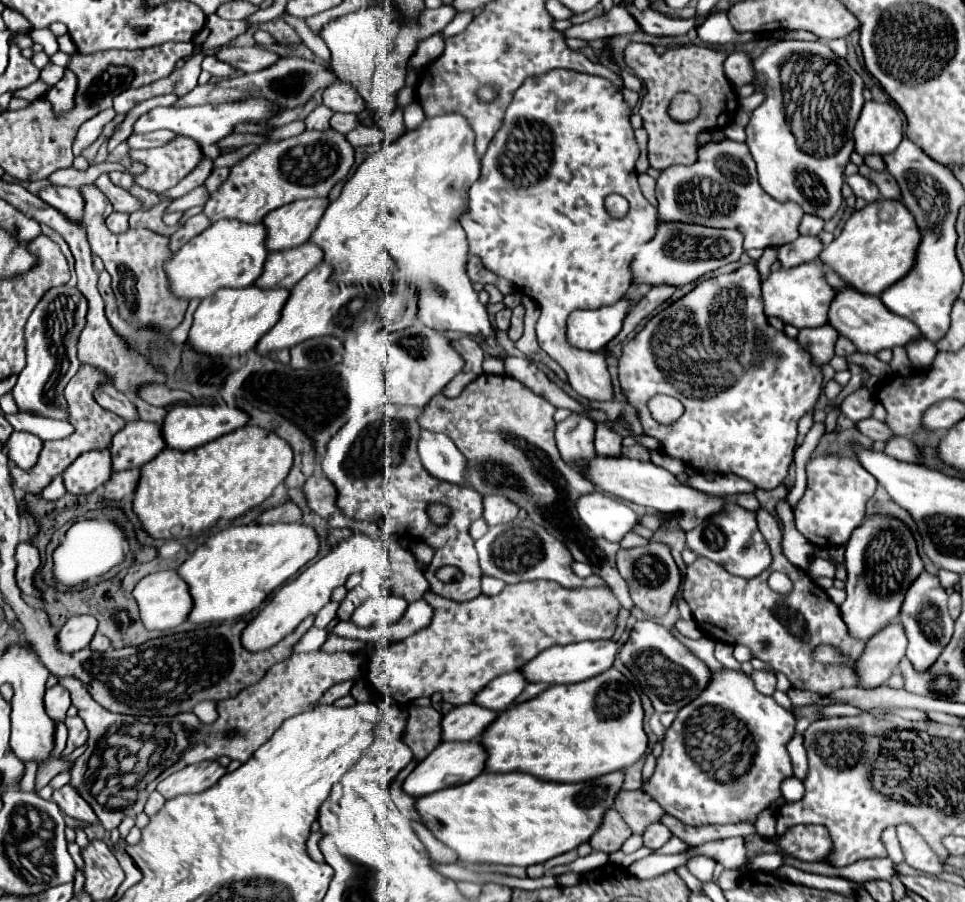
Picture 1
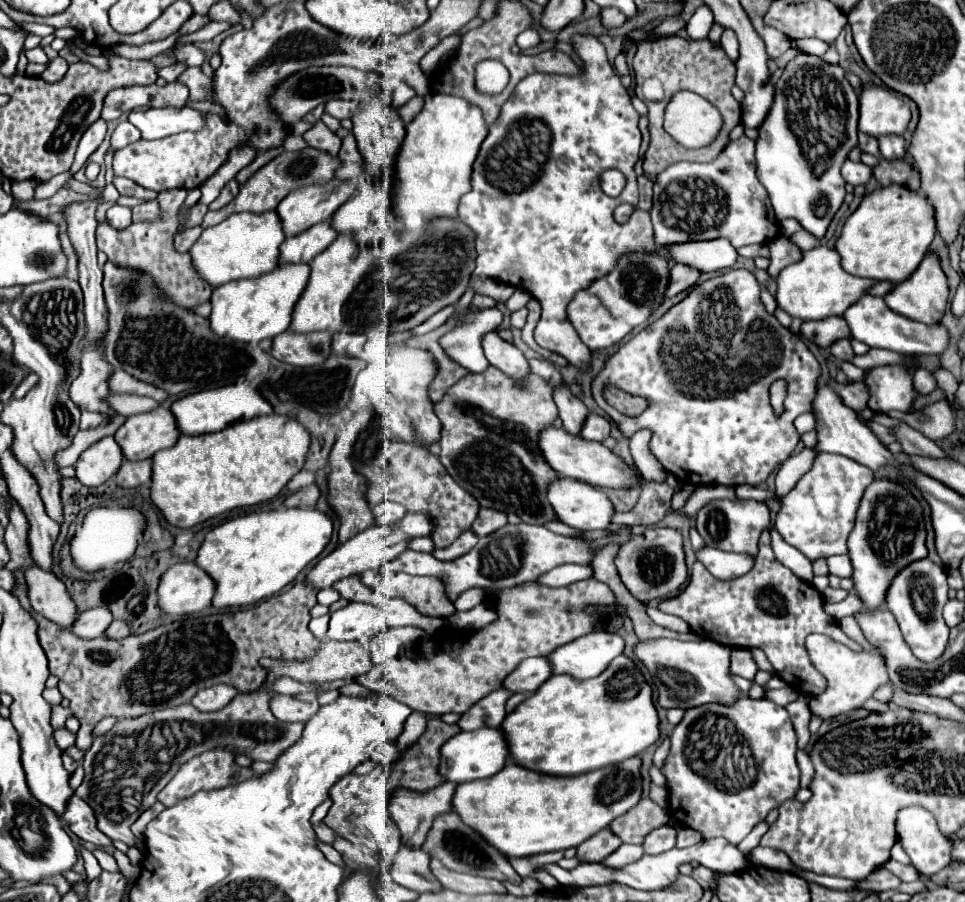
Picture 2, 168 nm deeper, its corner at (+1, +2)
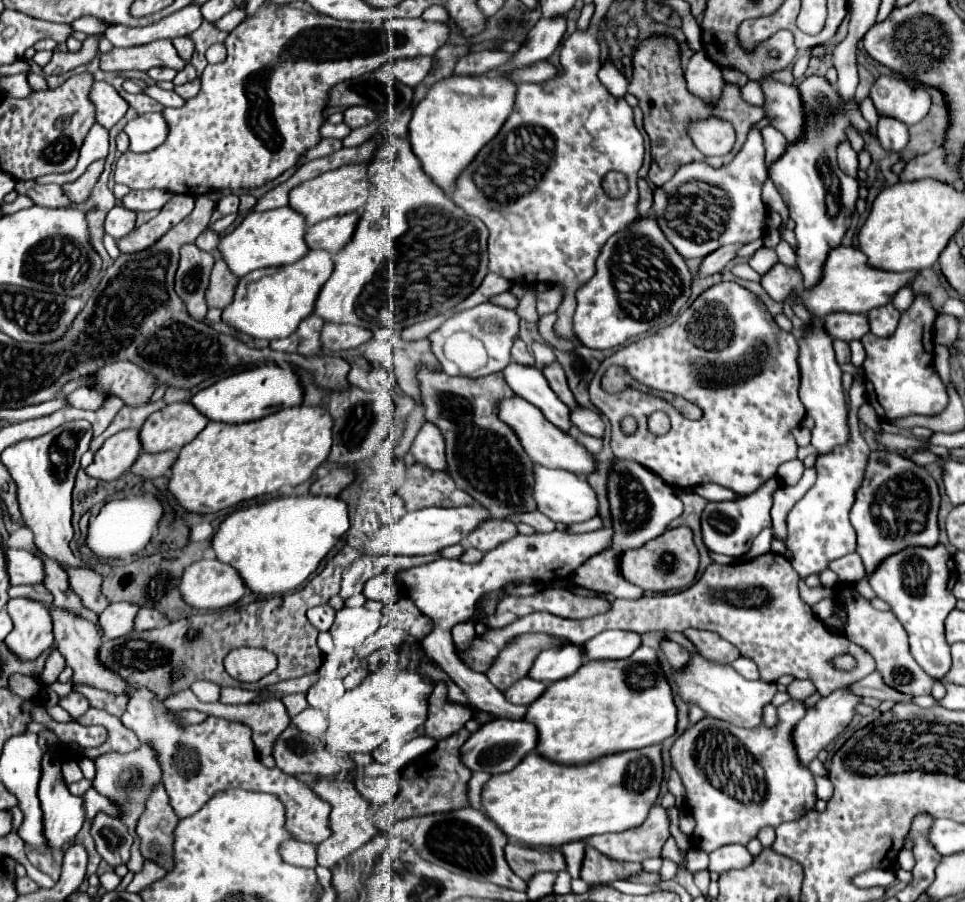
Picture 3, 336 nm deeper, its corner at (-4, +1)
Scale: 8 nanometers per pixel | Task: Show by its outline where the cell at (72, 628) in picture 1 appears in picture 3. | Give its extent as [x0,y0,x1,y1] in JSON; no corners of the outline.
[99,603,139,639]

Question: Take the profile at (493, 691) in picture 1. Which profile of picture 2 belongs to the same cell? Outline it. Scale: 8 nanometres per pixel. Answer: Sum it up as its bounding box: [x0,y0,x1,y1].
[504,658,550,692]

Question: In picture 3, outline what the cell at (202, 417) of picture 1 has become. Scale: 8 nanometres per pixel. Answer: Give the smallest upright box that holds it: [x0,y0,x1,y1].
[191,365,303,423]

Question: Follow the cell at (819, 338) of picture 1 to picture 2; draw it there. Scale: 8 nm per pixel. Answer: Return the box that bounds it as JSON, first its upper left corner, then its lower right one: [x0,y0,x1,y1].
[800,316,850,348]

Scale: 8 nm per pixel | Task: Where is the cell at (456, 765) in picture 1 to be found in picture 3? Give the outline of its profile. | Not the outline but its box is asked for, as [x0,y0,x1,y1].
[461,719,537,775]

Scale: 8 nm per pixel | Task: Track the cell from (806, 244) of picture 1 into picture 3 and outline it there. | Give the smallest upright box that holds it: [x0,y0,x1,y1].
[761,263,801,301]

